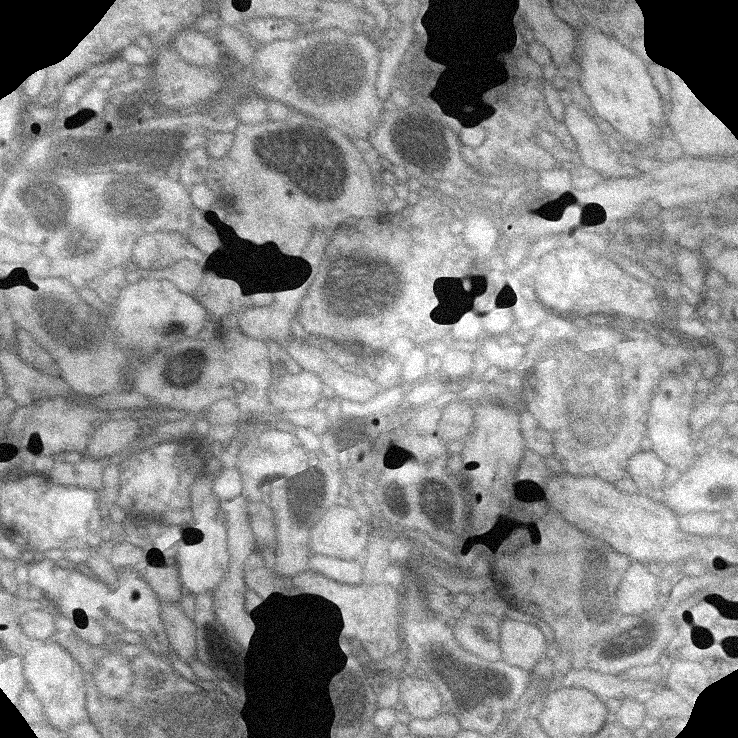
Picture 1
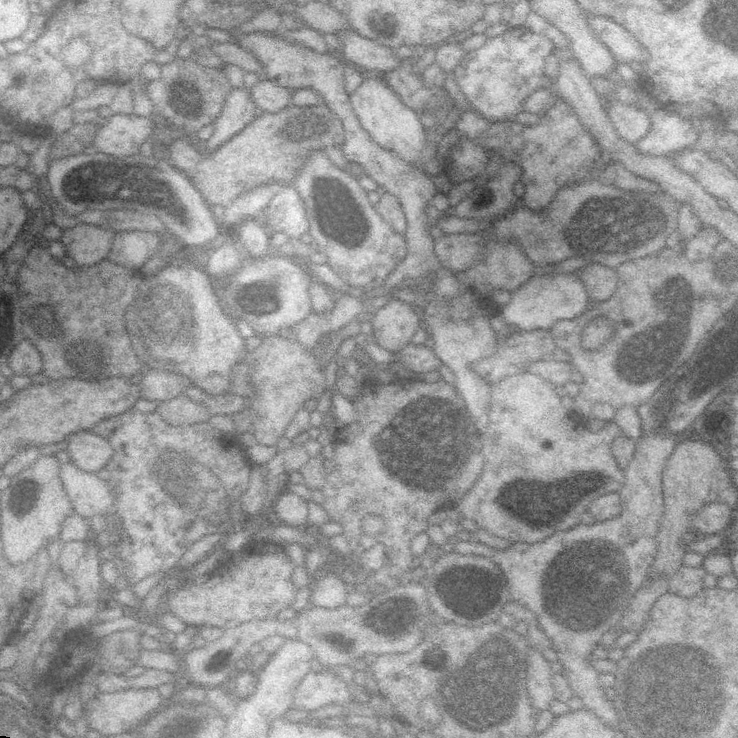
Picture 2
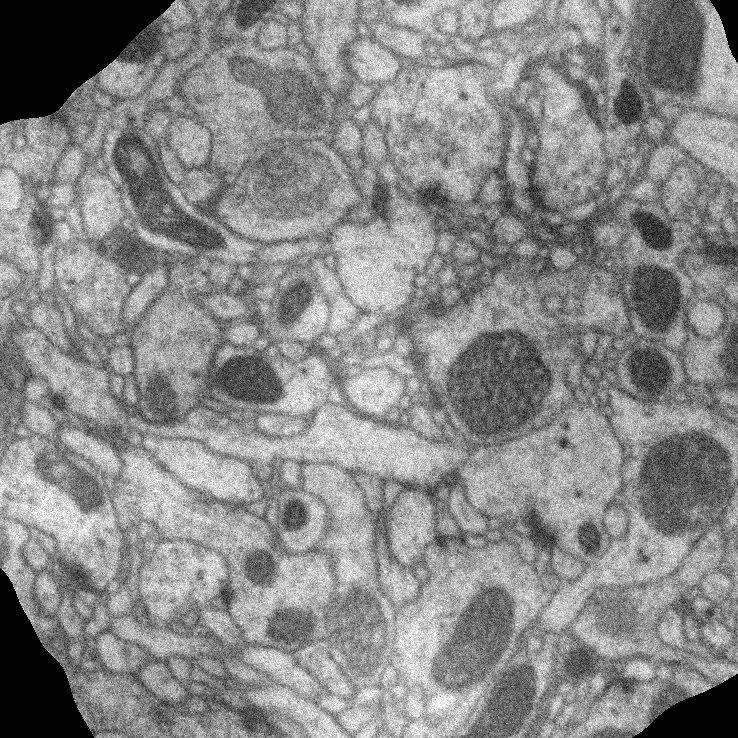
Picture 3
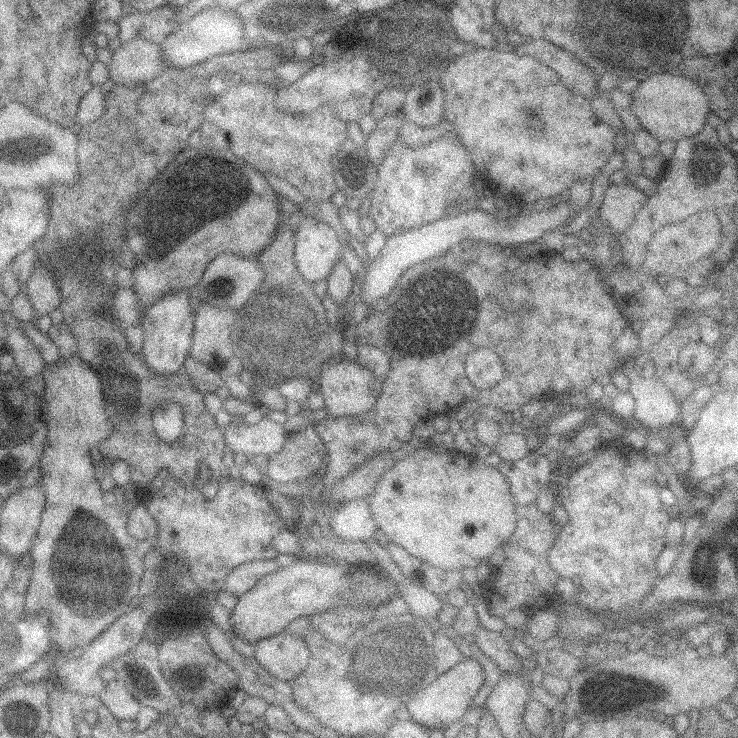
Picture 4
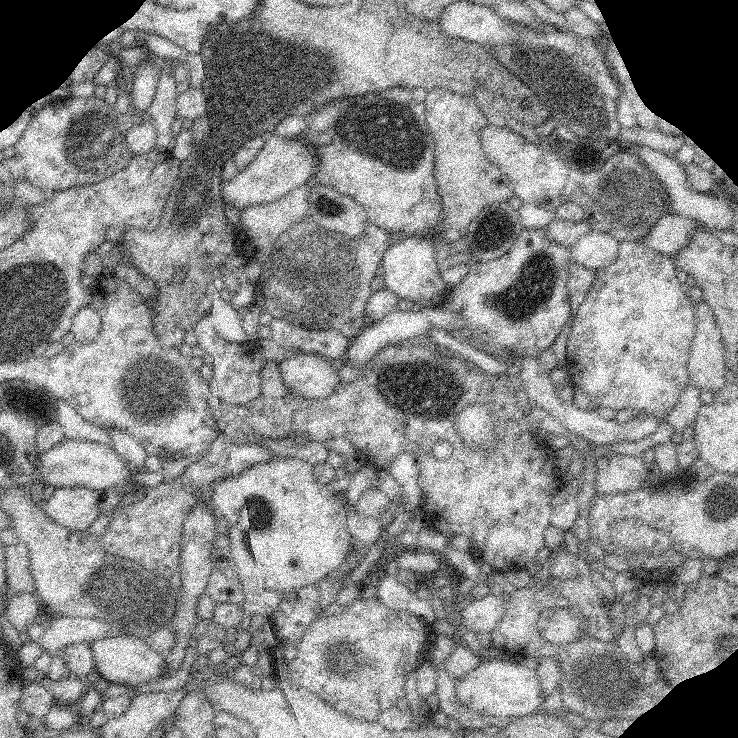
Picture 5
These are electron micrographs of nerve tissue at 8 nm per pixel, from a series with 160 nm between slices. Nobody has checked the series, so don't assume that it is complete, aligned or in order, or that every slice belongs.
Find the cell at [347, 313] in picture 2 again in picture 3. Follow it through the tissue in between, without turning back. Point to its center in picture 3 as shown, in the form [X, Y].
[343, 313]

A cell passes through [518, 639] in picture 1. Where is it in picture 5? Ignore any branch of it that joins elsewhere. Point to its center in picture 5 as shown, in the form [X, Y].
[76, 509]

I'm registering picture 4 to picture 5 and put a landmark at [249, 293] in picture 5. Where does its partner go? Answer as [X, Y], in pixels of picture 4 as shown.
[250, 398]

